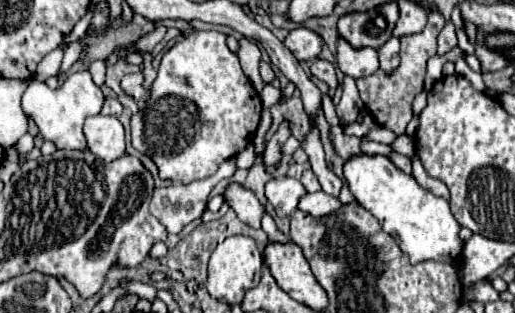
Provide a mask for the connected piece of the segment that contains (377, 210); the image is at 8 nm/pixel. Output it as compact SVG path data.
M356 153L344 163L344 179L356 201L368 209L390 233L398 247L410 257L412 263L426 259L444 261L458 265L462 257L464 241L458 237L458 221L450 213L446 199L432 195L428 189L420 187L412 175L400 171L386 155L366 155Z

